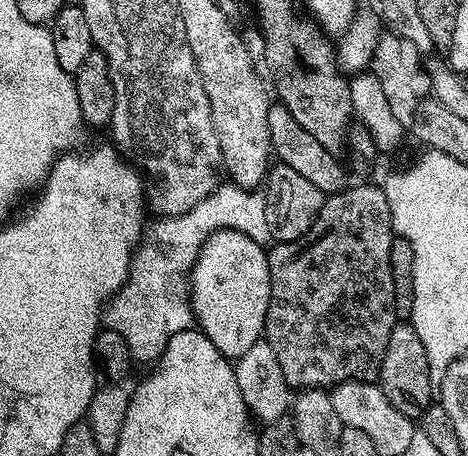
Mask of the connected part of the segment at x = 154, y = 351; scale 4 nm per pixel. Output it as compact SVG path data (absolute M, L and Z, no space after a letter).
M233 184L219 185L186 214L162 216L154 221L145 227L142 240L134 251L128 281L106 303L101 320L105 329L124 336L131 359L138 361L139 358L147 364L160 357L168 340L195 325L188 297L188 275L193 271L202 246L215 232L235 230L263 244L271 241L265 193Z

